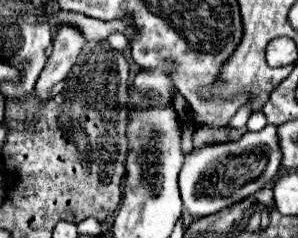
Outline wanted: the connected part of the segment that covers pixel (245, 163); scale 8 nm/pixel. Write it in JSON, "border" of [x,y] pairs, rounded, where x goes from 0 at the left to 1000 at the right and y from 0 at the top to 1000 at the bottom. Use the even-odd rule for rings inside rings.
{"border":[[[893,525],[866,559],[819,559],[805,592],[651,626],[604,718],[604,819],[617,870],[651,912],[711,903],[819,828],[899,786],[940,710],[940,634],[926,618],[926,534]]]}

